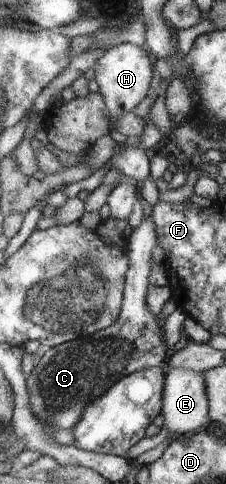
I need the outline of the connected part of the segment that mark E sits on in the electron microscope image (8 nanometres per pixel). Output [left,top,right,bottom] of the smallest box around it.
[161,367,210,438]

